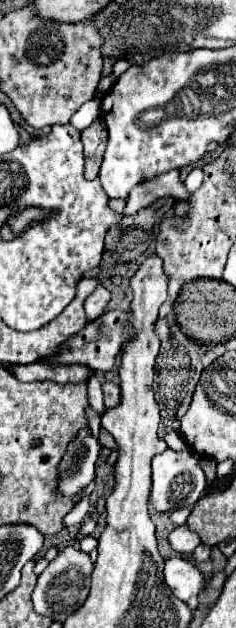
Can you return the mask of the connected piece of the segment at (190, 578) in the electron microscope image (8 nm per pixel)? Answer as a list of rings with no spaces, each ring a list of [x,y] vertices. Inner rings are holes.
[[[167,558],[163,578],[171,592],[183,602],[189,602],[189,598],[199,596],[199,592],[205,588],[203,574],[193,566],[193,562],[185,558]]]

